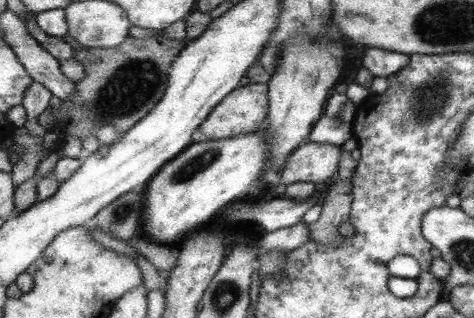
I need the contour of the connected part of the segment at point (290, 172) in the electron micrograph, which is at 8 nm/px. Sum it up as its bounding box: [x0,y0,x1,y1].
[279,143,341,186]

